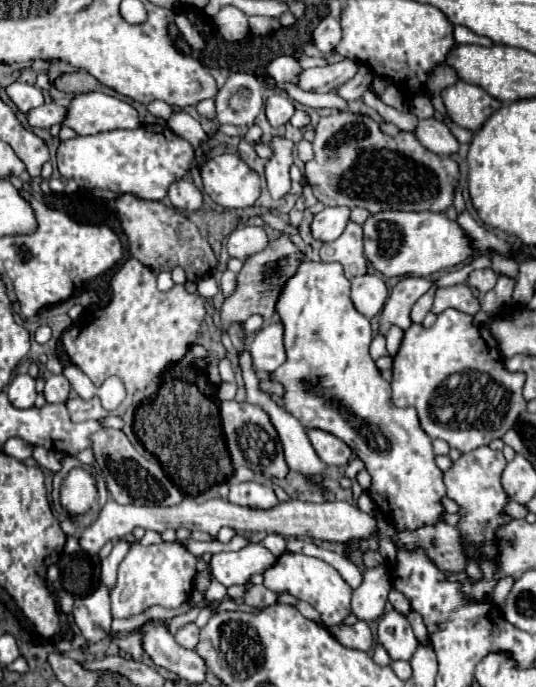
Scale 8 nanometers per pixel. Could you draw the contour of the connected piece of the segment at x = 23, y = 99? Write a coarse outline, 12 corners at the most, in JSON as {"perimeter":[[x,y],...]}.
{"perimeter":[[12,82],[8,98],[20,112],[44,104],[40,88]]}

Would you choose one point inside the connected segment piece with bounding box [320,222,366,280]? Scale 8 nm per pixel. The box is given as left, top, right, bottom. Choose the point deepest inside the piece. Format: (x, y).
(347, 249)

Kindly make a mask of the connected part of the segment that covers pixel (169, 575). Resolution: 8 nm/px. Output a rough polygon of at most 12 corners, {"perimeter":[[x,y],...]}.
{"perimeter":[[130,544],[110,594],[112,616],[178,608],[196,556],[180,544]]}

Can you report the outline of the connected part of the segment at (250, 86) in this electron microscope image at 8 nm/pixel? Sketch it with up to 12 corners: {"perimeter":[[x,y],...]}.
{"perimeter":[[230,74],[216,94],[220,124],[252,126],[264,86]]}

